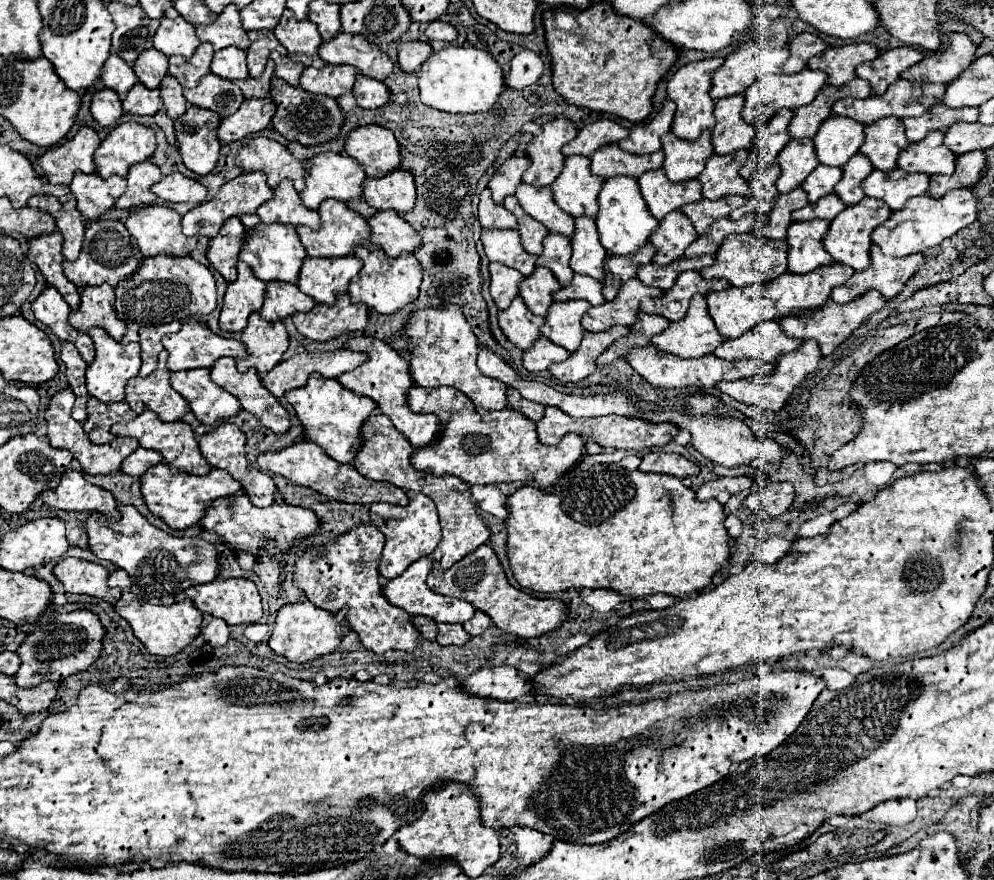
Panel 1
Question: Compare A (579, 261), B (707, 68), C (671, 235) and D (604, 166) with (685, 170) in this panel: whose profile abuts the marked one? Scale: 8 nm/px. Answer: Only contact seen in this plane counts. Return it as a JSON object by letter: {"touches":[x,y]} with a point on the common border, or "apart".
{"A":"apart","B":{"touches":[689,140]},"C":"apart","D":{"touches":[664,157]}}

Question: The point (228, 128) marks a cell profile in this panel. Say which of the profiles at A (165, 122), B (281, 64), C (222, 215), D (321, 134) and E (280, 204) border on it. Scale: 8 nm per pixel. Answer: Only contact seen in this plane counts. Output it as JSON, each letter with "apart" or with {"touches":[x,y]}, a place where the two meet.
{"A":"apart","B":"apart","C":"apart","D":{"touches":[274,111]},"E":"apart"}

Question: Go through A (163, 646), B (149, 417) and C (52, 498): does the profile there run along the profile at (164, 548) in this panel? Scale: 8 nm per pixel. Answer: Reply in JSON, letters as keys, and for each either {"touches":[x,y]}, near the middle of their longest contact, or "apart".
{"A":{"touches":[138,597]},"B":"apart","C":{"touches":[106,517]}}

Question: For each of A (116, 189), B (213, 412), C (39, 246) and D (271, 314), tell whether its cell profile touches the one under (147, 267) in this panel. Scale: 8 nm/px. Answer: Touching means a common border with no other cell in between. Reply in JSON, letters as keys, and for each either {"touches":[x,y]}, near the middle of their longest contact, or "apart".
{"A":"apart","B":"apart","C":"apart","D":"apart"}

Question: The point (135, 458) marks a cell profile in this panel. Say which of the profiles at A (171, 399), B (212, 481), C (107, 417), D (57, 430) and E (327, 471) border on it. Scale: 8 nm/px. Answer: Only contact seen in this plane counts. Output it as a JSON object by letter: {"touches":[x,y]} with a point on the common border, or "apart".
{"A":"apart","B":{"touches":[151,466]},"C":"apart","D":{"touches":[127,456]},"E":"apart"}

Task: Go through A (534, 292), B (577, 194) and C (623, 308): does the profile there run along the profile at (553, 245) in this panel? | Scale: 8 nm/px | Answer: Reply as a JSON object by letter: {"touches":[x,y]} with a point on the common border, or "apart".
{"A":{"touches":[552,273]},"B":"apart","C":"apart"}

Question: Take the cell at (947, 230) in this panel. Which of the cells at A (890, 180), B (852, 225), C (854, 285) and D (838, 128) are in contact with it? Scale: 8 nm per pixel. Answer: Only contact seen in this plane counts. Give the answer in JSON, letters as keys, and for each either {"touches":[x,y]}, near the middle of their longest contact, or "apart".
{"A":{"touches":[908,201]},"B":{"touches":[877,226]},"C":{"touches":[895,256]},"D":"apart"}

